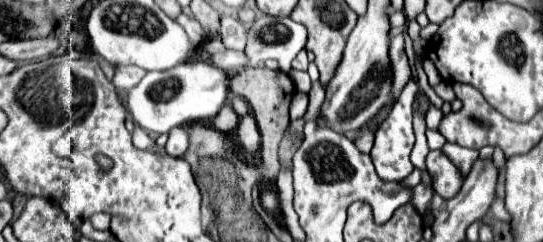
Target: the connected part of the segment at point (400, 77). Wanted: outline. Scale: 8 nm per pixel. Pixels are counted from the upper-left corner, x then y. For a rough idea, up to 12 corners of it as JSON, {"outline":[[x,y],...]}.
{"outline":[[404,34],[390,42],[394,70],[392,92],[398,98],[412,76],[410,60],[404,52]]}

